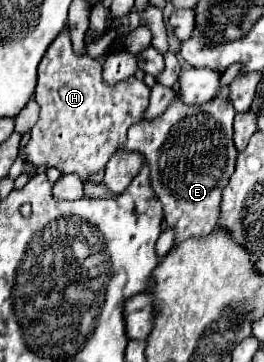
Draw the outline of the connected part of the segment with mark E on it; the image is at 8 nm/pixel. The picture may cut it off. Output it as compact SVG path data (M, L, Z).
M214 98L202 106L186 106L172 100L166 112L152 122L128 128L126 144L118 152L138 152L150 162L152 184L164 206L164 220L174 228L174 246L188 238L204 238L218 224L222 188L234 172L238 150L232 142L234 108L226 98Z

